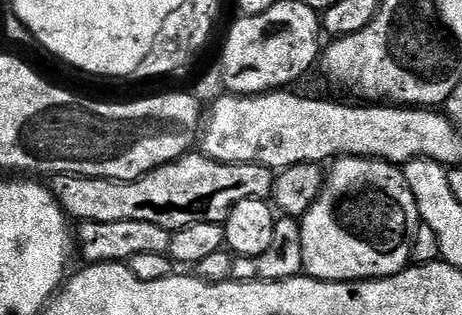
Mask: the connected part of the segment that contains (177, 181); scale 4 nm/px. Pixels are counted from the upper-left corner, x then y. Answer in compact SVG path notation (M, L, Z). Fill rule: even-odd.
M189 152L133 182L88 178L85 174L57 174L51 179L50 189L65 211L80 222L142 220L175 232L199 222L223 223L234 204L242 204L242 200L271 199L276 189L276 174L262 164L219 162L202 152Z

